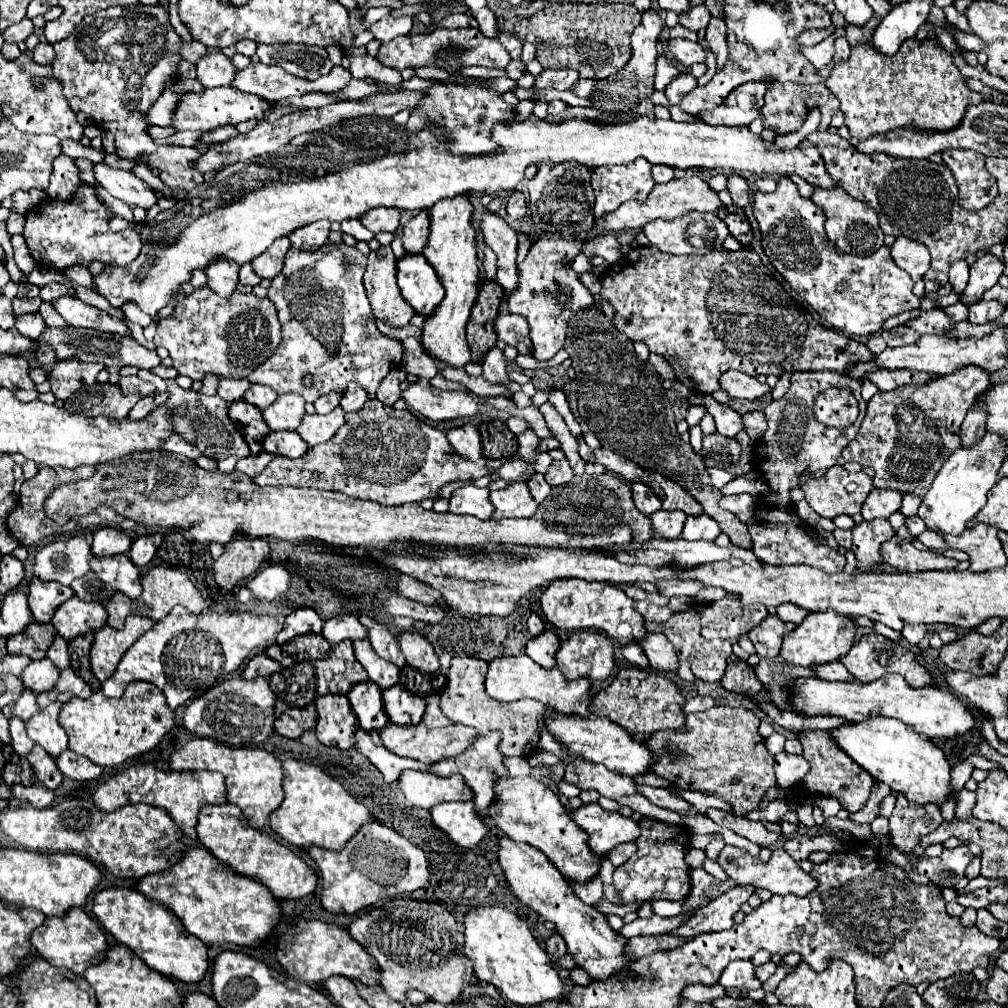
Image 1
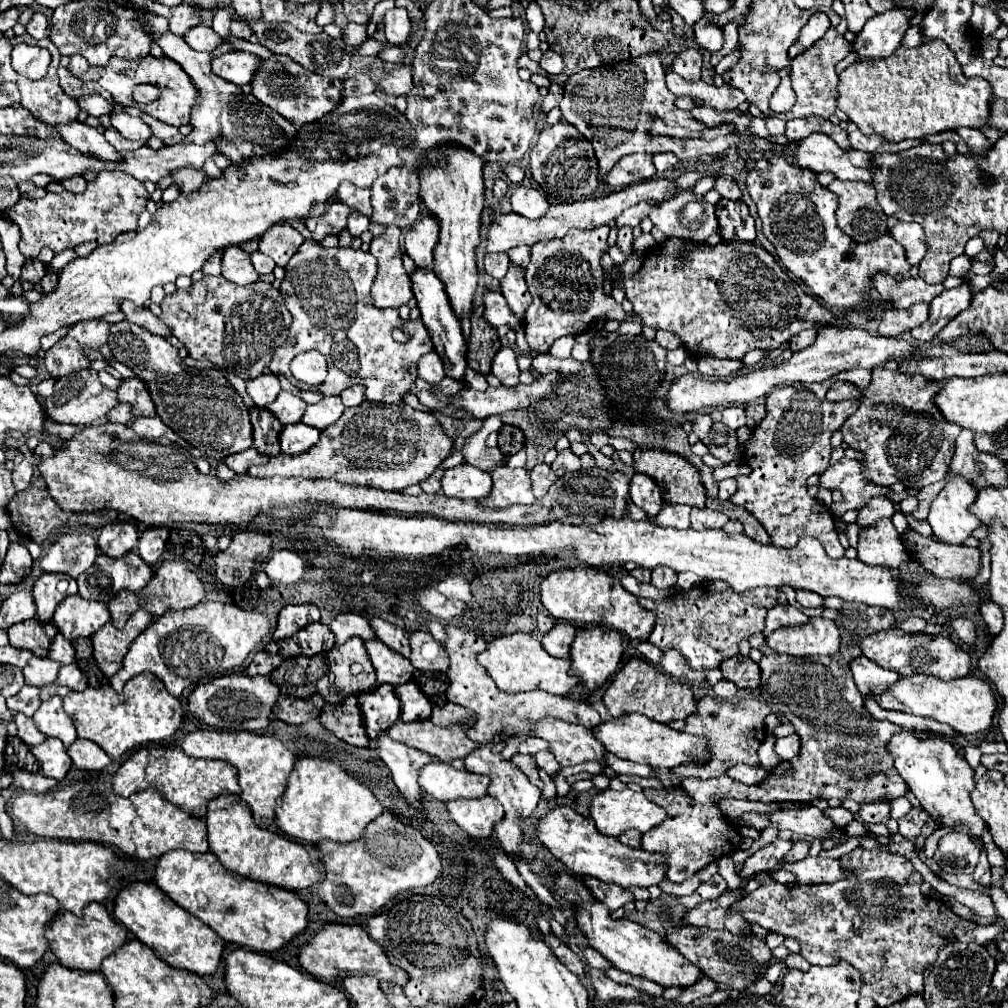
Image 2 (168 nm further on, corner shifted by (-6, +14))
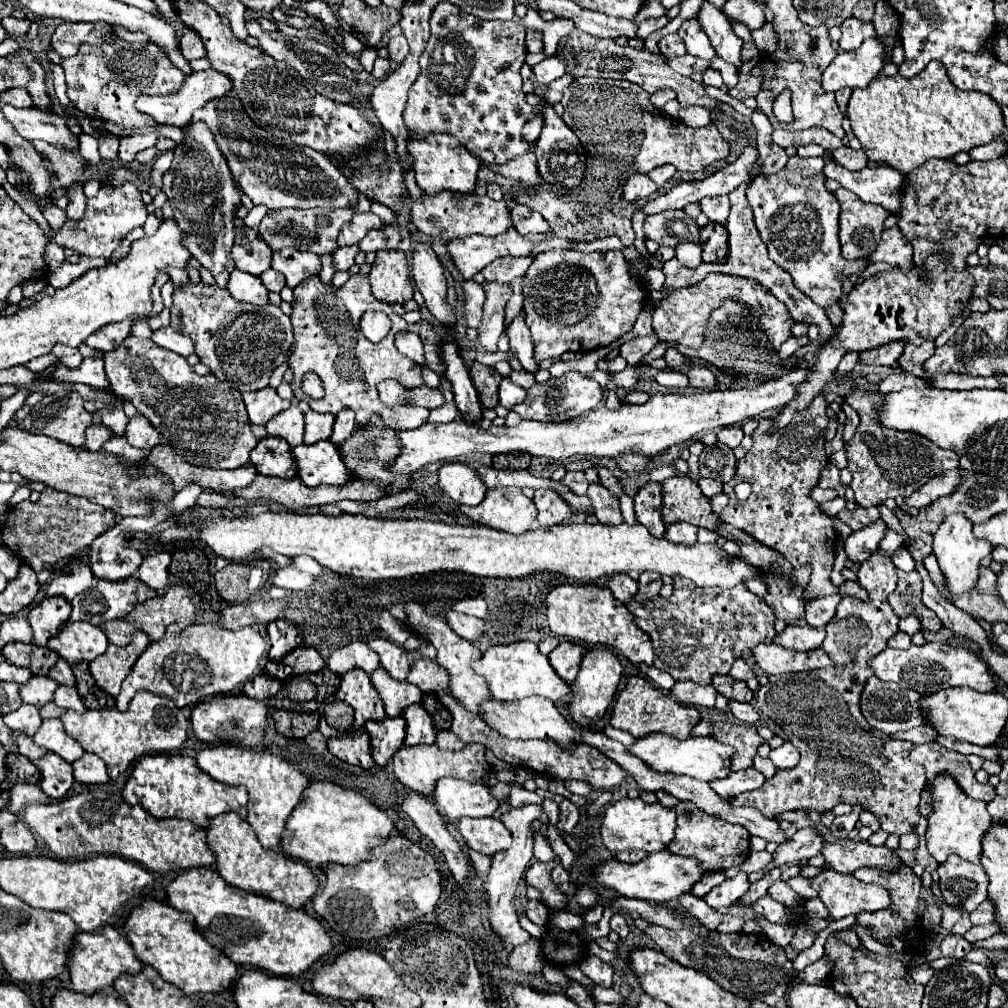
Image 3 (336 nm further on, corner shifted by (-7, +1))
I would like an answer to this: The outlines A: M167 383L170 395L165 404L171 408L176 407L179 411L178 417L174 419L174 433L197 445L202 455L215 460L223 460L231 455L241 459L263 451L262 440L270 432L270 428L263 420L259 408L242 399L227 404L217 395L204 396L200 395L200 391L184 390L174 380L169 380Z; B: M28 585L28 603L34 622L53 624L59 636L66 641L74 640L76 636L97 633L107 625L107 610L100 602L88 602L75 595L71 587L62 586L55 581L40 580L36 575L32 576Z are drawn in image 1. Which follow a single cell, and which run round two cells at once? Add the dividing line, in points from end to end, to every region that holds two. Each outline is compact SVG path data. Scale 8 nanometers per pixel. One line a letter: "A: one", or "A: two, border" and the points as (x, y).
A: two, border (230, 404), (227, 408), (227, 417), (235, 425), (248, 445), (251, 454)
B: two, border (74, 595), (69, 597), (54, 612), (50, 622)

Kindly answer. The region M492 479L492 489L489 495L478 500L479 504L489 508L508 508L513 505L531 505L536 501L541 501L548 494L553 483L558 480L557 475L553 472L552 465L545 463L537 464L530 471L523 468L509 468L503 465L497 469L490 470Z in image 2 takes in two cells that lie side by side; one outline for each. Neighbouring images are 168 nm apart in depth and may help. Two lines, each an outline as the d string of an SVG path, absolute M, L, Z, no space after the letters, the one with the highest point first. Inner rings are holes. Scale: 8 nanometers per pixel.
M542 463L530 470L530 479L534 498L536 498L536 501L541 501L545 494L548 494L553 483L558 480L558 477L553 472L552 465Z
M503 465L490 470L490 475L492 489L489 495L478 500L482 506L501 509L513 505L531 505L536 502L528 469L514 469Z

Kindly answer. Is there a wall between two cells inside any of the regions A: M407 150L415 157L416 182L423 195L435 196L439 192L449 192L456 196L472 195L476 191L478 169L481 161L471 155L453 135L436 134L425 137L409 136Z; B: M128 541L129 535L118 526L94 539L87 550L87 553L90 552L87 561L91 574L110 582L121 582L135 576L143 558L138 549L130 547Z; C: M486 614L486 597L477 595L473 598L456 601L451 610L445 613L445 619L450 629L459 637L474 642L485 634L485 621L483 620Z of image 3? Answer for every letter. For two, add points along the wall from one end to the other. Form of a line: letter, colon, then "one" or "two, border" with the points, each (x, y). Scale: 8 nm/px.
A: one
B: one
C: two, border (451, 610), (477, 616), (482, 620)

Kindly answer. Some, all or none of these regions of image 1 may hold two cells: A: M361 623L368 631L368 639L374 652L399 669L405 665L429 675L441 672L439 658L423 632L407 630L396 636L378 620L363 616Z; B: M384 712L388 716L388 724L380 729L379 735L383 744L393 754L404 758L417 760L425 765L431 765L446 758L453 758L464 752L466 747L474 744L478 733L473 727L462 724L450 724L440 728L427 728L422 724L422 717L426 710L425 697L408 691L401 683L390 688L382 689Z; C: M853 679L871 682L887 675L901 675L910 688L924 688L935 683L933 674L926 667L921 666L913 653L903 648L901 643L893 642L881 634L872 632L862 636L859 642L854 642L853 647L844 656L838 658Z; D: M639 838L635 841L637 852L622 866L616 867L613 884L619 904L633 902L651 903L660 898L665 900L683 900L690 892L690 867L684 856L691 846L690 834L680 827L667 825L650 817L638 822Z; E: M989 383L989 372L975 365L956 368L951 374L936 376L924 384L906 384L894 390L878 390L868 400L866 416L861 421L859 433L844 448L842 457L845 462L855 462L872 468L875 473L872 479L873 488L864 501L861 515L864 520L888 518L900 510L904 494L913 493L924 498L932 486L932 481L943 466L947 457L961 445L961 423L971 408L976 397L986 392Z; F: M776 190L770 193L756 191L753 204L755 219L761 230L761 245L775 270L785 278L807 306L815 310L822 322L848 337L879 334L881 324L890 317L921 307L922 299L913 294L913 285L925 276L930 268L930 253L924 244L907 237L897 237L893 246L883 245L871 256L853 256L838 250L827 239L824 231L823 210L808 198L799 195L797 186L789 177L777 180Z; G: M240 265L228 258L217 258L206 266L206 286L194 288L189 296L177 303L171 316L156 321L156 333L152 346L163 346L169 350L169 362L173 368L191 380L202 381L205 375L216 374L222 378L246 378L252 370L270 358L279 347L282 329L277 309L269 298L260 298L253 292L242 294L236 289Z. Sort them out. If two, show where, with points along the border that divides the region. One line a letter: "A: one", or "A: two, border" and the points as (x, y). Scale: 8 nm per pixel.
A: two, border (397, 636), (398, 646), (406, 664)
B: two, border (388, 721), (399, 724), (421, 723)
C: one
D: one
E: two, border (873, 488), (887, 487), (904, 493)
F: two, border (891, 247), (892, 259), (914, 282)
G: two, border (206, 285), (222, 296), (228, 296), (236, 289)

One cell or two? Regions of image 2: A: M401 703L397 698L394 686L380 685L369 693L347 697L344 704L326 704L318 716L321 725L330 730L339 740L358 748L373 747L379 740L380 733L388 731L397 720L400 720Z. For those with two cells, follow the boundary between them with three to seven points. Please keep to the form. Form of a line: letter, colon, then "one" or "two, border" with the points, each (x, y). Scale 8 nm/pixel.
A: two, border (358, 695), (358, 704), (363, 716), (364, 730), (373, 745)

